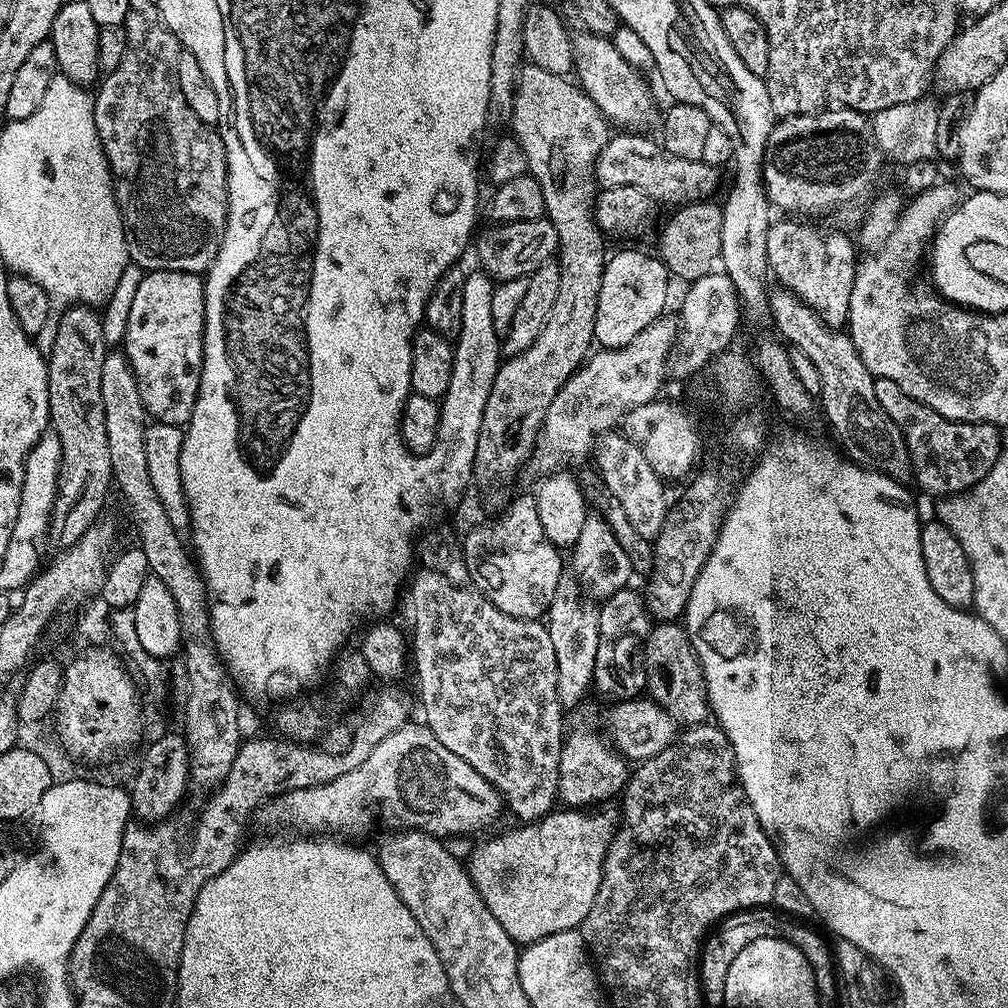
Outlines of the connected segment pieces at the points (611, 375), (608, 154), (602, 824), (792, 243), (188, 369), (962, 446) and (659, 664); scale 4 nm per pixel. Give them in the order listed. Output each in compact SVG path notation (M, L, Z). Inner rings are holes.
M665 314L650 322L650 326L646 326L646 330L624 348L593 351L554 396L537 436L536 448L528 463L529 470L548 474L561 469L567 465L566 462L589 455L601 436L621 427L628 413L657 399L661 395L660 387L666 381L668 357L676 347L679 334L679 319Z
M648 134L613 135L608 144L596 159L597 185L601 189L614 186L638 186L653 201L665 200L671 206L683 206L689 202L700 202L720 184L720 172L714 166L705 164L703 160L678 158L678 154L670 154L659 139L651 140Z
M564 806L549 812L538 821L524 822L516 826L520 828L500 832L497 836L482 841L473 850L472 861L467 861L466 864L468 874L476 883L480 897L486 902L494 918L498 918L506 934L510 934L517 945L527 946L550 934L571 932L583 925L586 914L590 914L590 906L594 906L594 898L598 898L604 859L618 827L617 809L615 812L608 807L612 806L604 806L599 810Z
M780 218L773 223L770 234L766 238L766 255L768 255L768 267L771 275L776 276L781 285L792 291L806 306L822 318L831 328L843 329L848 322L850 310L850 290L854 290L854 278L856 277L856 265L858 263L858 248L850 239L847 240L840 232L823 232L820 228L811 228L811 223L801 222L796 218Z
M178 270L145 271L131 303L122 351L133 368L138 391L147 415L162 424L187 425L198 398L204 361L204 282L195 272Z
M881 376L874 379L874 394L878 394L878 402L886 414L898 426L904 435L908 447L908 457L912 463L914 484L935 498L955 496L958 492L967 492L998 462L1000 453L1001 429L995 424L964 424L960 420L942 418L930 406L910 398L902 386L890 382L890 378Z
M660 622L644 636L647 695L673 717L677 725L703 724L709 719L708 691L702 666L687 630L680 622Z

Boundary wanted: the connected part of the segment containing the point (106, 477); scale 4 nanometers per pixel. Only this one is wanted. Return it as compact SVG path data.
M78 304L59 313L55 321L56 337L51 350L46 353L48 361L48 401L50 410L48 419L51 431L58 434L58 442L62 442L62 458L58 474L58 490L52 507L52 517L48 523L47 547L52 550L68 548L86 530L101 517L104 499L108 496L108 487L114 484L110 462L110 449L106 436L106 412L102 402L102 364L106 347L102 334L101 313L95 307Z

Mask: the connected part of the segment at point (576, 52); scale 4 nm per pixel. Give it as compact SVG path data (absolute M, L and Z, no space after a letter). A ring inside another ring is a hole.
M579 31L575 33L572 39L573 46L573 71L577 74L577 83L583 89L585 94L598 106L598 110L604 116L605 120L613 125L622 124L626 130L648 130L652 123L657 123L658 112L656 116L656 100L652 97L652 92L648 89L648 84L640 69L630 66L626 58L616 49L615 43L607 36L594 35L592 32Z

